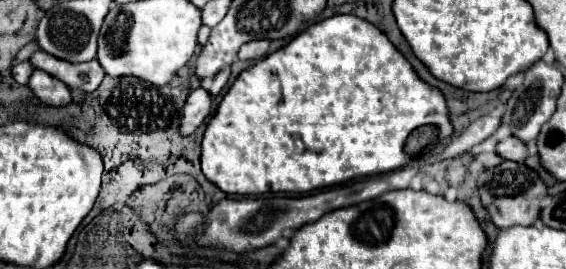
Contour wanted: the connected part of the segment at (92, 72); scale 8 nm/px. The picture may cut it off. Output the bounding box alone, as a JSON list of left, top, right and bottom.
[28,49,106,93]

